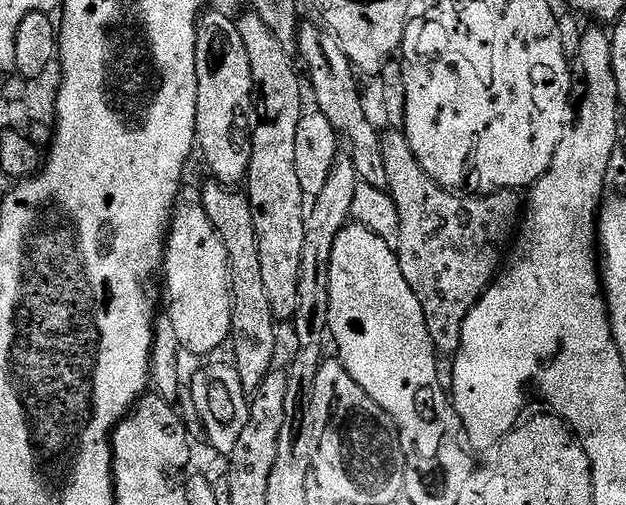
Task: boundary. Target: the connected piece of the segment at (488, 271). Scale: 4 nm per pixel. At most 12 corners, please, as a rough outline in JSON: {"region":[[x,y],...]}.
{"region":[[380,134],[406,284],[455,347],[522,217],[514,190],[445,190]]}

